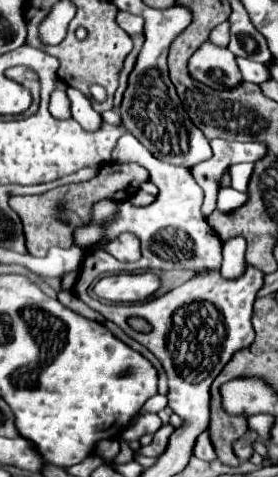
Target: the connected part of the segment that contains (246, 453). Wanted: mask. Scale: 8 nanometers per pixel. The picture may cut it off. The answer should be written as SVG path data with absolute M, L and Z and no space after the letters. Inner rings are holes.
M250 430L244 438L240 438L240 440L236 440L234 442L234 452L236 452L236 456L240 458L240 460L248 460L252 454L254 454L254 442L256 442L258 438L256 438L256 434Z

